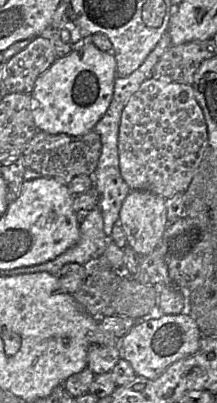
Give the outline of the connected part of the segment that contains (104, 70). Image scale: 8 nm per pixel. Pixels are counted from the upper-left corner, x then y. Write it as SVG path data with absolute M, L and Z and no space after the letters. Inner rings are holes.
M90 37L83 41L82 49L73 49L68 55L57 58L35 81L30 93L31 110L39 131L53 135L85 135L94 129L109 107L117 77L115 57L100 51Z

